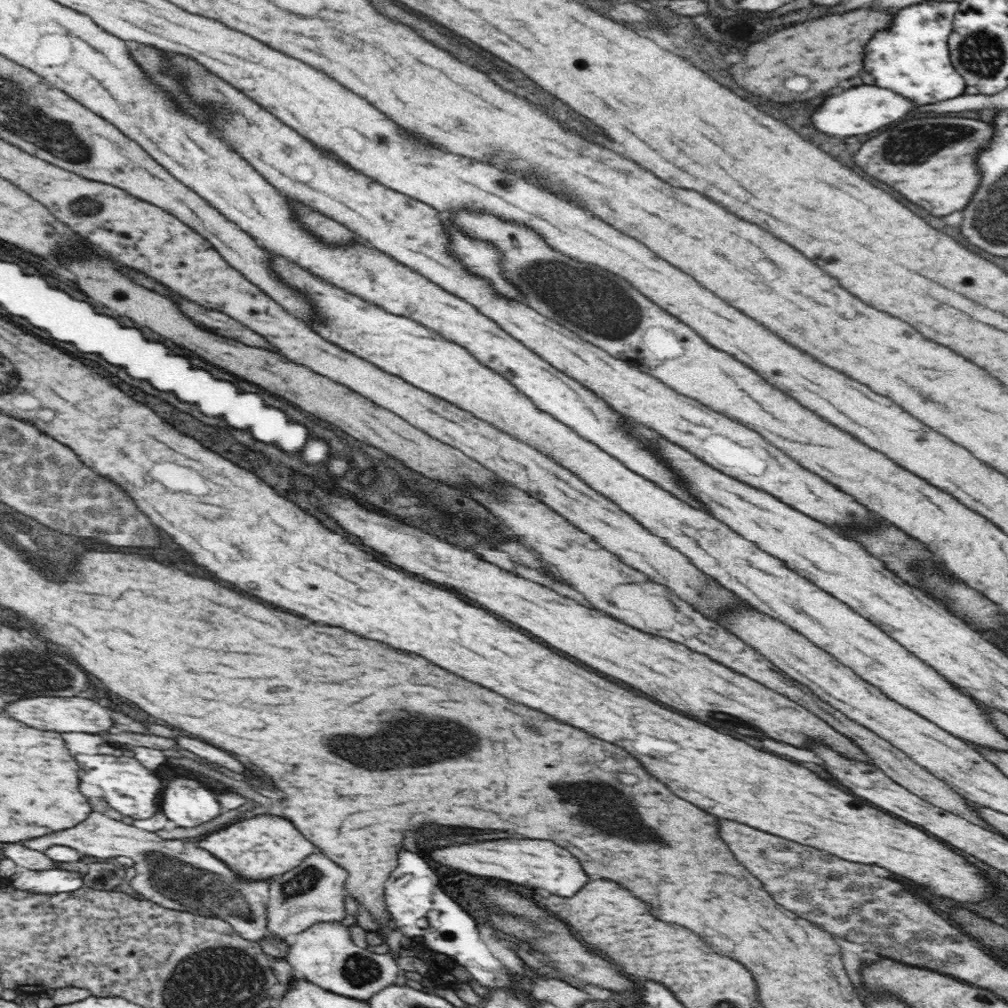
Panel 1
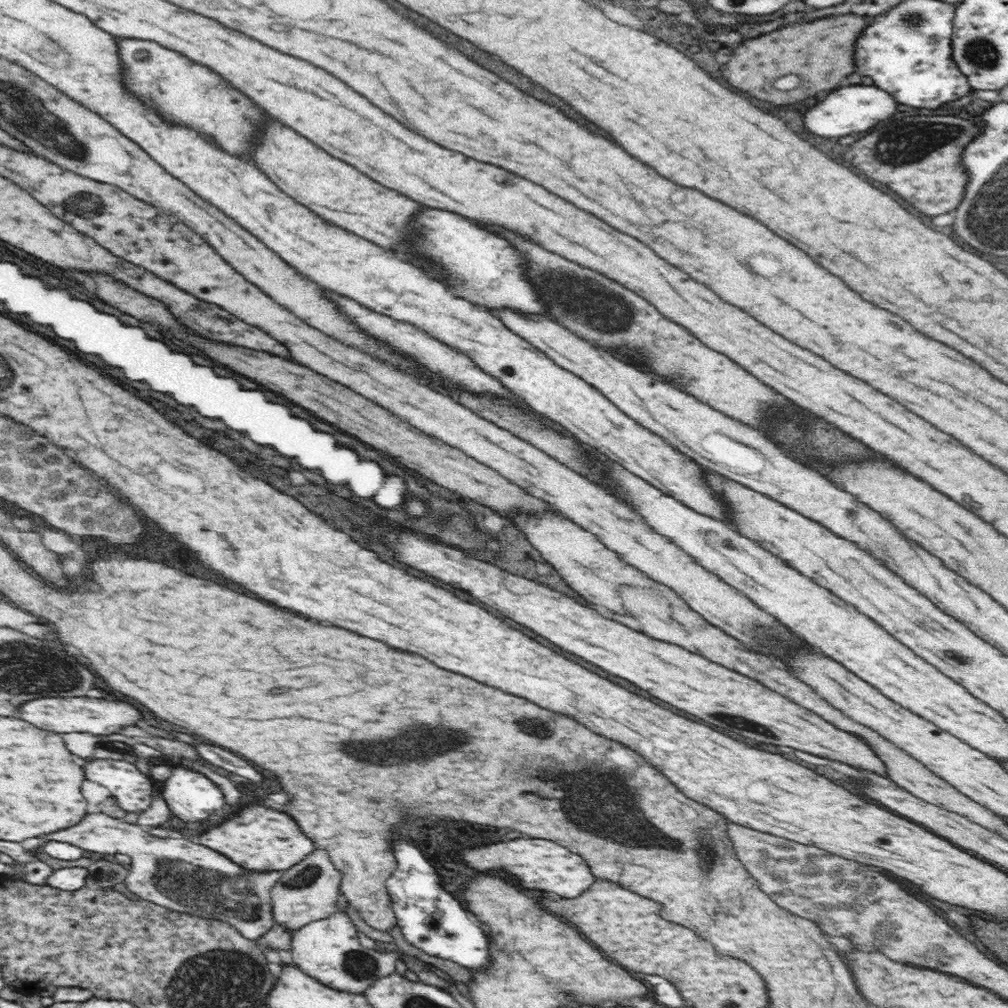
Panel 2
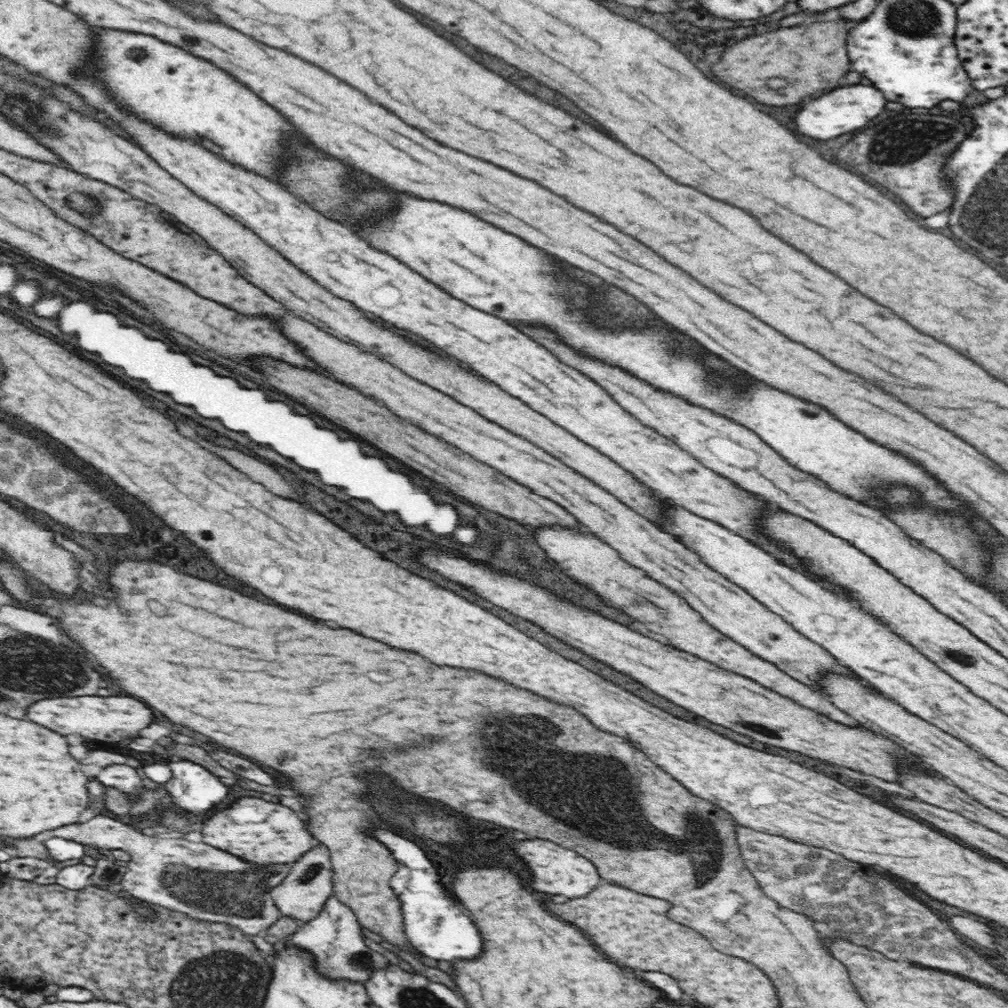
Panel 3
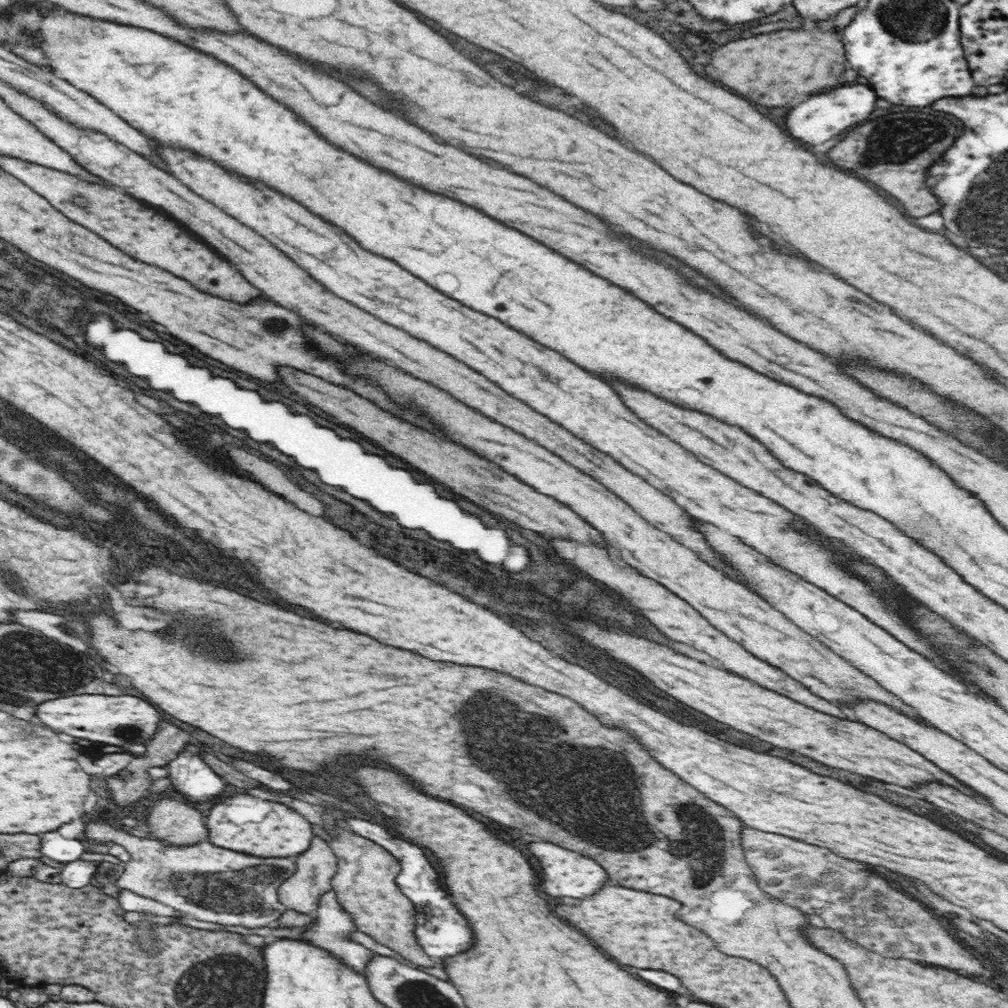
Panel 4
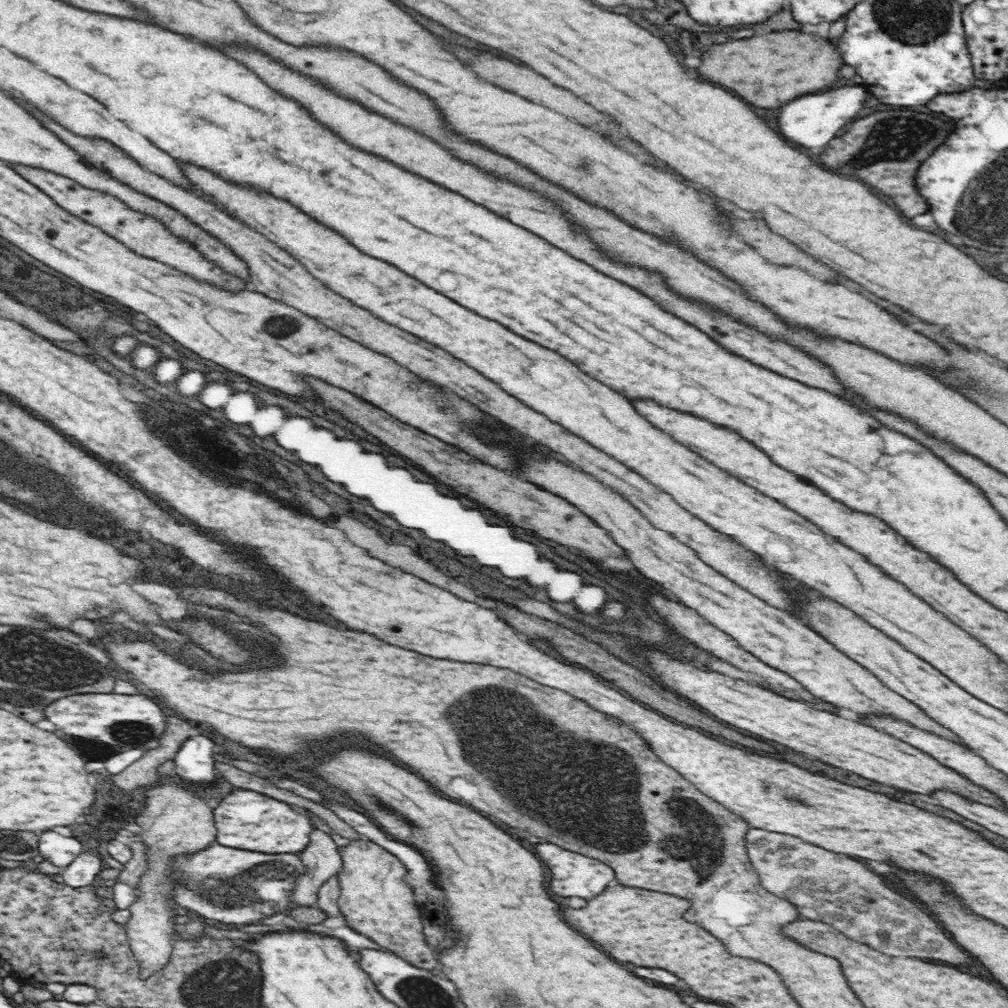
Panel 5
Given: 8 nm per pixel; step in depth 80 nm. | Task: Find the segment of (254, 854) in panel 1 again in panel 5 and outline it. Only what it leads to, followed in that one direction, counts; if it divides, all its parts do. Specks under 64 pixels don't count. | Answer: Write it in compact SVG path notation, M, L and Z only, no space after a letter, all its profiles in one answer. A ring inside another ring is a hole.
M240 790L226 796L214 810L214 820L218 828L216 840L222 846L266 852L266 854L286 852L298 854L308 846L308 840L314 830L306 814L296 812L288 804L282 804L278 800L272 800L268 796L262 796L258 792L248 792L248 790Z

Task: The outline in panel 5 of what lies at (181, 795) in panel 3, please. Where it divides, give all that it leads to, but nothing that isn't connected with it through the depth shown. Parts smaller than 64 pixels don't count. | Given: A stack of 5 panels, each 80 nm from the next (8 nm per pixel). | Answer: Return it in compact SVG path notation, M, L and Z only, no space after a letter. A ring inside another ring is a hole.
M192 736L187 738L173 761L176 765L176 776L193 788L203 784L214 784L217 776L214 773L214 742L208 736Z

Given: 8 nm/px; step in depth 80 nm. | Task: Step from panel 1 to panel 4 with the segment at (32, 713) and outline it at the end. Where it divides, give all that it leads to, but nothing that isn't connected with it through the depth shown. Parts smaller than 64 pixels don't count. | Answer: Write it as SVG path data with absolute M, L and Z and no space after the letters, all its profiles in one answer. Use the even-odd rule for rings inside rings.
M80 694L48 700L38 706L38 718L54 728L76 738L86 738L92 742L104 742L122 746L128 750L130 744L144 744L156 734L162 722L160 712L142 698L136 696L104 696L104 694Z

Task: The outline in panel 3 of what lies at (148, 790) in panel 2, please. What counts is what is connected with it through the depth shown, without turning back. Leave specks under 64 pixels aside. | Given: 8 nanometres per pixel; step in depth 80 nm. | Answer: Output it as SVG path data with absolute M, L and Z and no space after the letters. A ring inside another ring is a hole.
M125 762L109 765L108 768L104 768L102 772L98 773L96 778L106 788L116 788L126 794L132 794L132 798L138 798L138 794L142 792L142 778L138 776L136 769Z

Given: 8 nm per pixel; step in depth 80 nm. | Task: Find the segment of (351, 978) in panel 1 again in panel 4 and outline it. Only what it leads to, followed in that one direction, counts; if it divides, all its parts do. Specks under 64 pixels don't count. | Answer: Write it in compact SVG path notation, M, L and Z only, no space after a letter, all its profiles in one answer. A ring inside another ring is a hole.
M330 889L323 894L320 899L319 908L314 913L314 920L313 923L308 925L309 929L300 935L300 939L314 943L314 945L320 949L330 951L332 955L336 955L336 957L338 957L342 963L348 965L350 969L363 974L364 968L366 968L370 958L376 953L372 952L370 949L366 949L366 947L355 941L348 940L347 936L350 932L356 931L357 928L353 918L342 909L337 899L336 891Z

